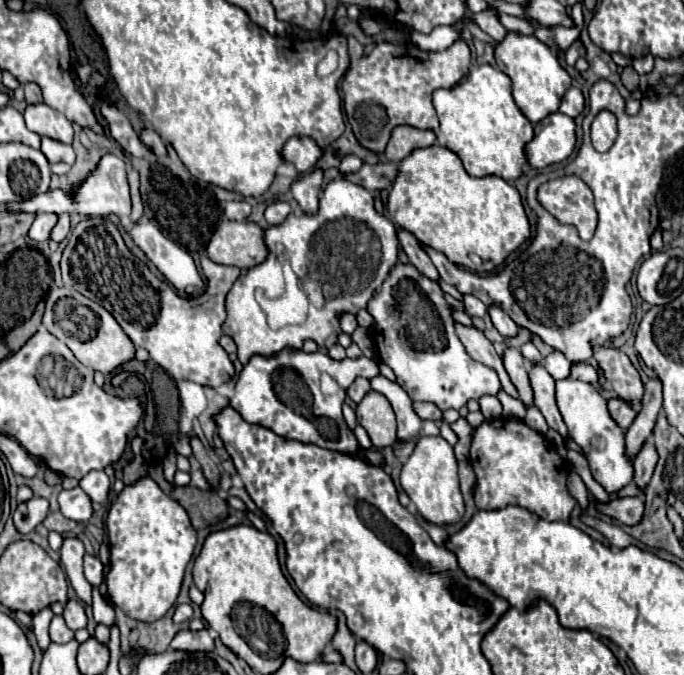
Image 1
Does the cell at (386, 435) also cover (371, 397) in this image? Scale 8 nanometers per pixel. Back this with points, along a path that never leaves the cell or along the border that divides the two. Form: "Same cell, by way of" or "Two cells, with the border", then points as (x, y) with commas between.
Same cell, by way of (379, 416)

